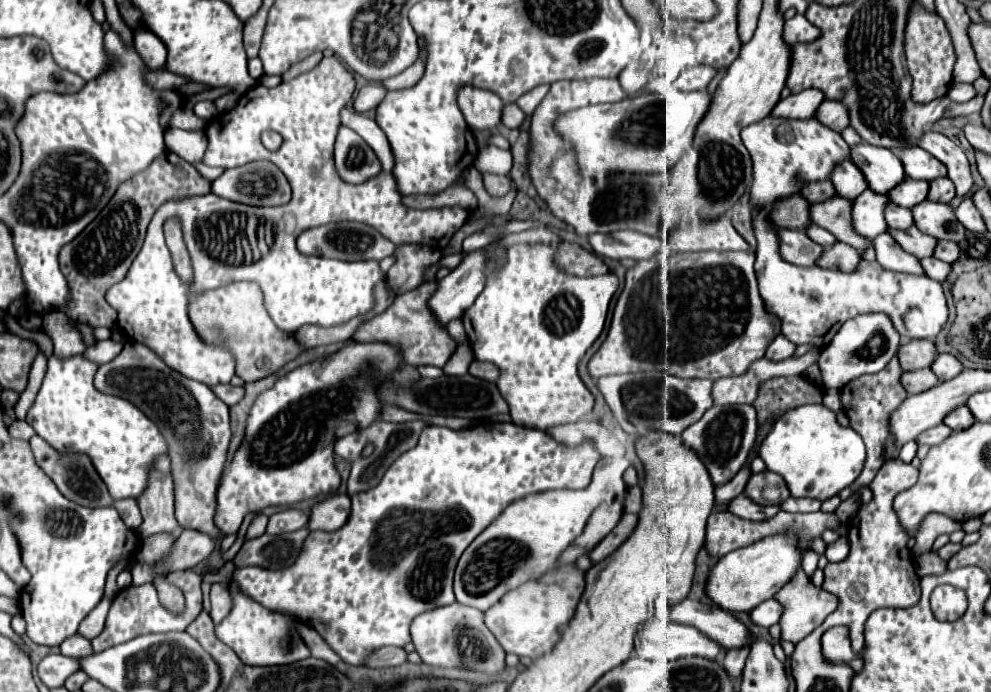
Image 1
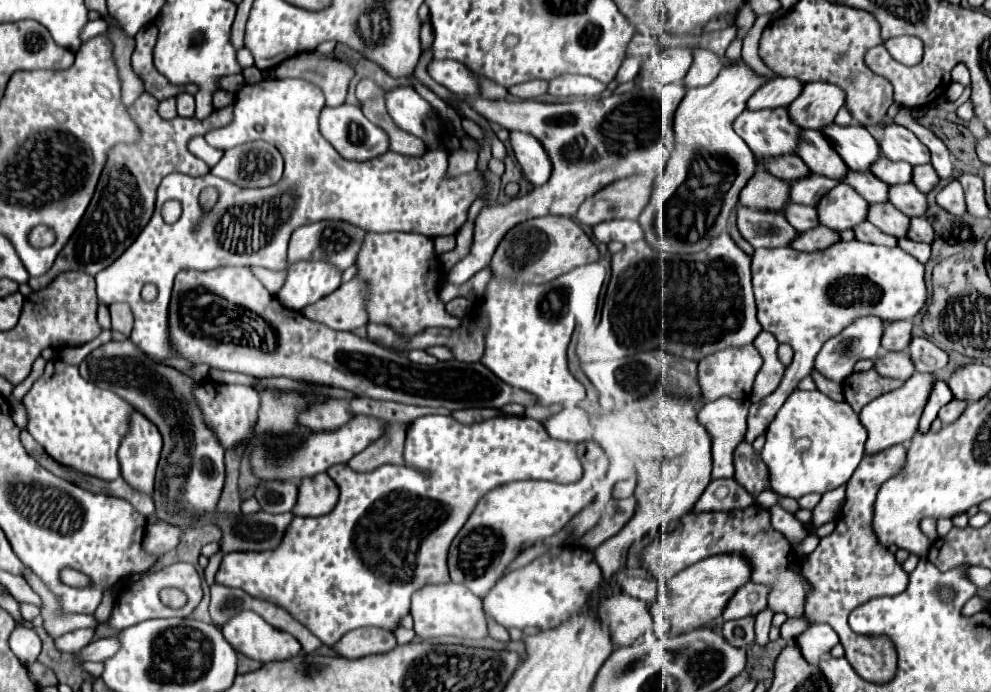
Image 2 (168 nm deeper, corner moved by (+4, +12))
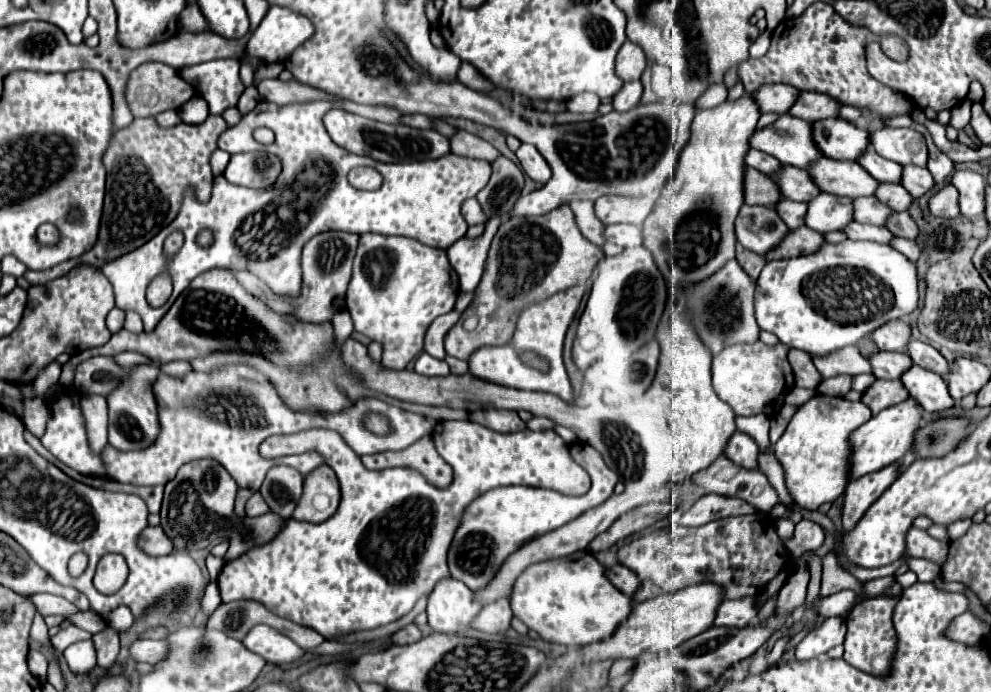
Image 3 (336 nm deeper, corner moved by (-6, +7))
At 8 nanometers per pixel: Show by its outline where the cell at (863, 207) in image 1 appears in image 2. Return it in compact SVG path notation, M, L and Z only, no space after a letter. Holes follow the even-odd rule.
M838 183L818 201L816 211L818 223L834 231L844 231L856 227L860 221L866 219L868 203L854 189L848 189L848 185Z

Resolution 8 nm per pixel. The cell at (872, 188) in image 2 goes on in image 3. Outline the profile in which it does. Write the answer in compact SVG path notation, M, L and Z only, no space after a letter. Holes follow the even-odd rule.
M822 158L814 162L808 172L822 192L836 196L874 196L874 190L880 186L878 180L872 178L858 162Z

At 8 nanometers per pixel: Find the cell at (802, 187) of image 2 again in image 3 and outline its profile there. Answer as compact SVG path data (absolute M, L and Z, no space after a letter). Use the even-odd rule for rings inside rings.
M784 166L782 174L776 176L776 182L780 186L782 198L788 198L788 200L810 202L810 198L816 198L820 194L808 170L798 170L794 166Z

